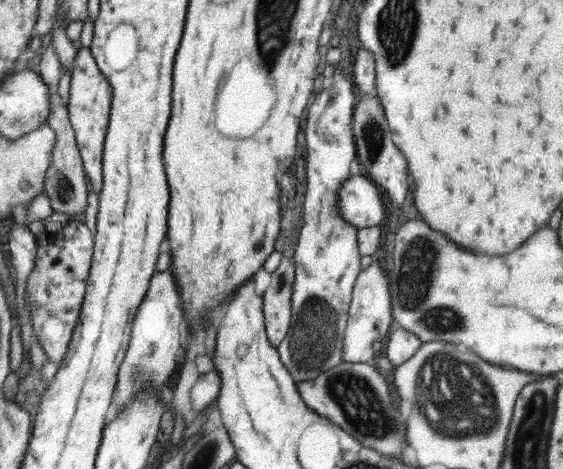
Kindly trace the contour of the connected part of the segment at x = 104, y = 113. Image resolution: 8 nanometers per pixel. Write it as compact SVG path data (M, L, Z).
M80 48L75 55L69 81L68 103L65 107L72 126L82 167L87 177L90 191L98 193L101 188L101 155L103 139L109 119L111 87L97 68L94 58L87 48Z

